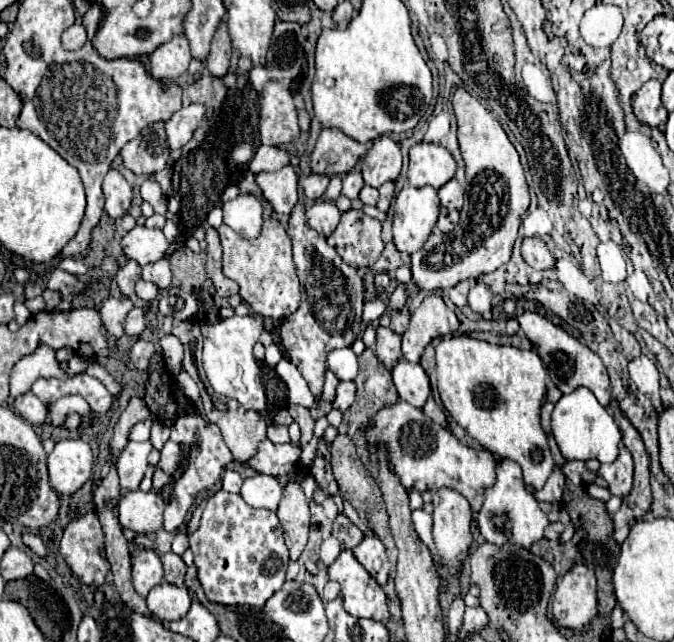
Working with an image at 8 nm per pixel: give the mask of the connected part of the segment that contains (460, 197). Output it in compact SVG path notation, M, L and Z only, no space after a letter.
M452 178L444 186L438 188L438 196L440 196L440 204L444 208L460 210L462 202L464 202L464 188L460 186L460 182L456 178Z

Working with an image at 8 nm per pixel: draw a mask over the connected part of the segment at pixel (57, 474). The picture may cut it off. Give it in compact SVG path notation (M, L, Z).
M62 438L48 456L50 484L58 494L78 492L92 476L94 454L82 438Z

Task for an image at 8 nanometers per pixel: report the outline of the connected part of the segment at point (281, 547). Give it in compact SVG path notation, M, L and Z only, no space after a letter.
M218 490L208 500L198 530L190 534L190 550L194 552L198 580L210 602L260 610L284 584L288 548L278 516L272 510L248 506L240 494Z

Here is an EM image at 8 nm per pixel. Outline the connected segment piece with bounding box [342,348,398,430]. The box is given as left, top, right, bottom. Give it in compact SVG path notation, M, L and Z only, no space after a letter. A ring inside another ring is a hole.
M370 348L362 356L358 356L360 362L360 372L356 376L356 400L354 404L342 414L344 424L350 428L360 428L362 424L368 422L368 418L384 408L390 406L398 400L396 388L392 384L390 370L382 366L382 362L374 356Z

